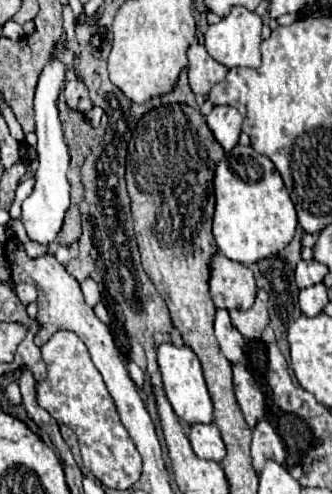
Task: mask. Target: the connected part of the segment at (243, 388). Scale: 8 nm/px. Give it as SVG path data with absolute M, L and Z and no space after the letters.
M233 364L233 386L235 386L235 396L241 406L241 412L247 420L249 428L253 428L257 424L259 416L263 416L263 412L265 412L263 392L257 386L257 382L253 380L251 372L243 364Z

